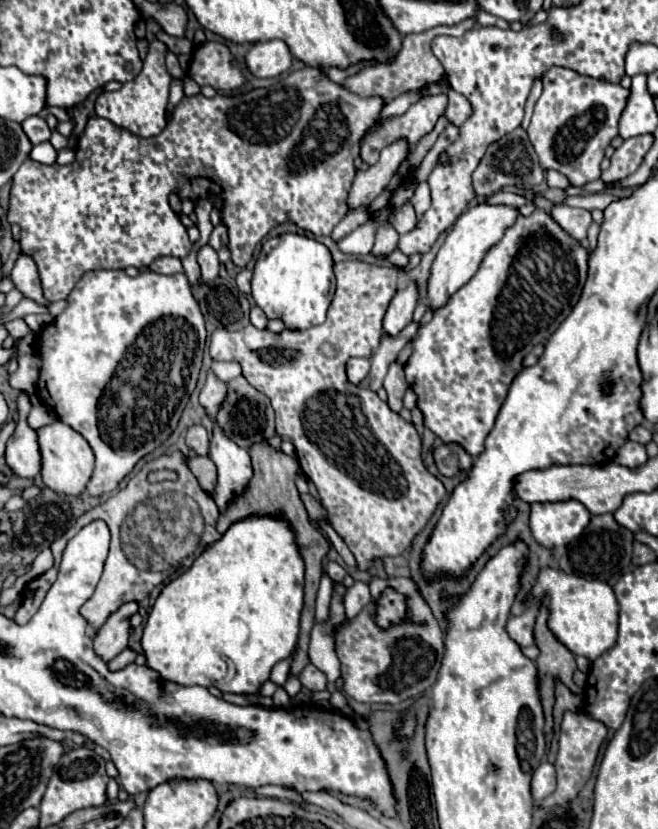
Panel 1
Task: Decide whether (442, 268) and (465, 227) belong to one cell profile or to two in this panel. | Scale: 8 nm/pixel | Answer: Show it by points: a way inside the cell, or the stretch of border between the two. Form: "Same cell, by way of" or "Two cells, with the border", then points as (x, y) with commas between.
Same cell, by way of (440, 264), (460, 249)

